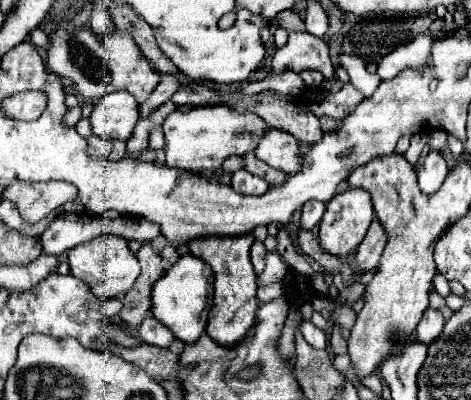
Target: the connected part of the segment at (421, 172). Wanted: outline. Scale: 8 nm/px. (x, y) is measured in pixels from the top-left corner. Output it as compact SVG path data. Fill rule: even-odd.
M431 150L423 164L417 168L417 180L419 180L419 188L425 192L425 194L433 194L445 180L445 176L449 174L449 168L447 168L447 162L445 158L441 156L441 152L437 150Z

